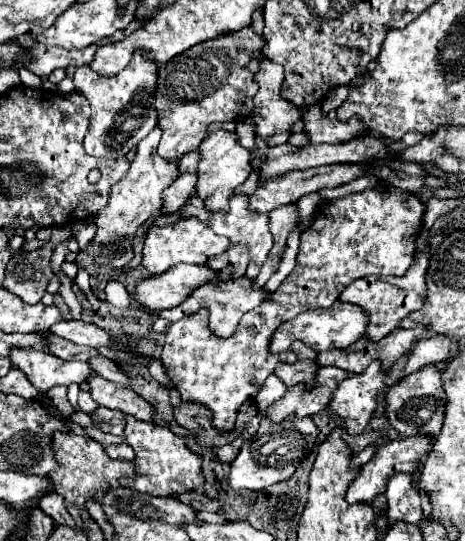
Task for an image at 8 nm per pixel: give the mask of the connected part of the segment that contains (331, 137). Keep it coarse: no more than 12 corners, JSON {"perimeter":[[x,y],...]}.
{"perimeter":[[321,106],[303,110],[311,144],[337,144],[365,134],[357,118],[329,120]]}

